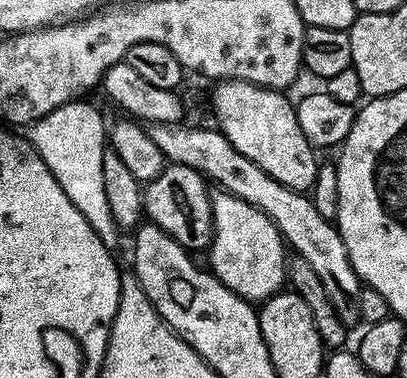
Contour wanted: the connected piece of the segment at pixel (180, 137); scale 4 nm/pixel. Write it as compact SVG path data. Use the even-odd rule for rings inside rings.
M183 121L153 122L147 127L150 140L162 148L165 159L169 163L181 162L203 174L209 183L217 182L219 189L225 194L233 194L246 204L254 204L278 228L285 243L302 260L307 260L310 268L322 279L322 288L330 296L330 302L338 312L344 325L352 328L360 317L360 291L362 283L354 272L354 264L350 264L350 256L346 252L346 244L342 244L340 231L336 229L333 219L322 216L318 208L314 208L311 197L299 190L292 190L286 184L274 180L254 160L246 160L230 140L218 128L207 130L204 126L184 126Z

